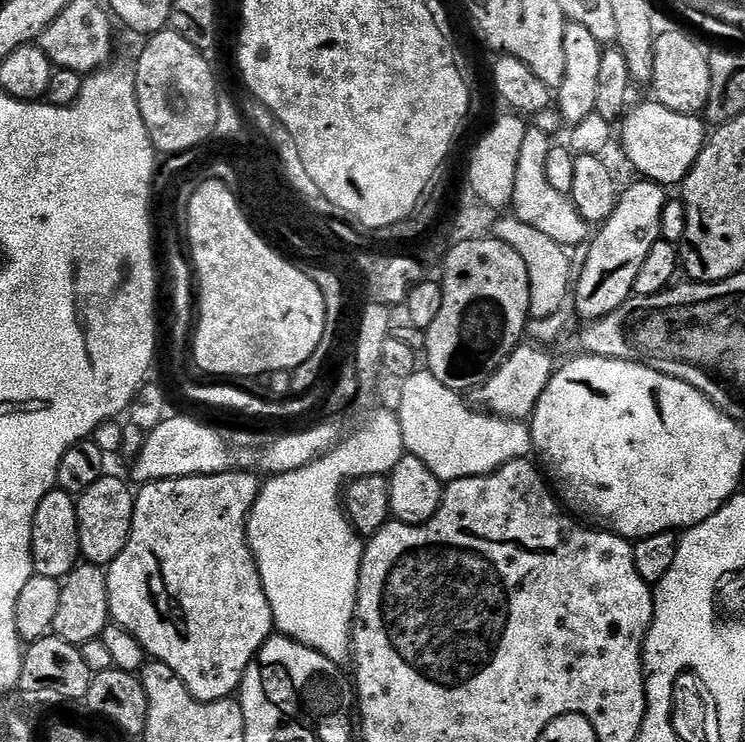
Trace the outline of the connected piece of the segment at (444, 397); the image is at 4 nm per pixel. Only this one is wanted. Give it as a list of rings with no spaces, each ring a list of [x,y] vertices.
[[[416,371],[399,387],[398,415],[405,449],[426,462],[439,480],[484,476],[512,460],[525,459],[527,452],[533,451],[532,430],[527,423],[477,410],[461,393],[442,386],[430,371]]]

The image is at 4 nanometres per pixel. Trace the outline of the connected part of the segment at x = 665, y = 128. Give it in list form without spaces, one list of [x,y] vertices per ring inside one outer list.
[[[655,102],[640,104],[635,108],[636,105],[625,115],[619,125],[621,128],[618,135],[633,169],[643,179],[653,180],[656,184],[683,185],[684,179],[688,177],[694,162],[704,149],[705,121],[699,115],[687,116]]]

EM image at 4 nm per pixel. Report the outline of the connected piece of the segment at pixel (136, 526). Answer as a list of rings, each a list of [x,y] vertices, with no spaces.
[[[252,470],[219,472],[213,476],[183,476],[143,485],[139,489],[140,492],[135,493],[134,518],[130,538],[126,542],[126,550],[122,550],[122,554],[118,554],[118,558],[114,558],[114,562],[106,568],[112,620],[122,625],[130,634],[134,634],[134,638],[138,638],[145,653],[153,661],[170,666],[170,670],[174,670],[174,674],[188,687],[190,694],[196,700],[207,704],[215,700],[229,699],[239,689],[240,683],[244,681],[246,670],[255,661],[260,647],[274,634],[272,607],[266,596],[252,548],[248,545],[248,516],[252,512],[261,487],[261,477]]]

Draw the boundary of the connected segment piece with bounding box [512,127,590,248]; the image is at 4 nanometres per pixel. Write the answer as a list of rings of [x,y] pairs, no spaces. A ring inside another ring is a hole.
[[[529,127],[525,134],[520,152],[515,188],[512,196],[512,210],[516,219],[533,226],[534,230],[549,235],[554,242],[567,248],[581,246],[589,239],[590,226],[577,212],[571,202],[571,197],[562,191],[554,189],[546,177],[546,157],[552,147],[551,137],[533,127]]]

